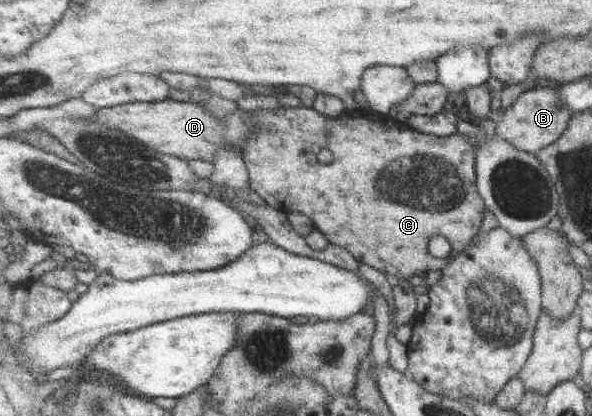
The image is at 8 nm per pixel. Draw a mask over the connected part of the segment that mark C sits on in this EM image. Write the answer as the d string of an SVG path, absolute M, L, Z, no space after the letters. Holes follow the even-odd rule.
M313 105L302 107L287 107L277 109L262 109L251 111L250 116L258 123L258 127L248 135L248 145L243 149L244 160L248 164L250 182L252 189L271 207L284 212L301 212L311 217L319 231L323 233L329 243L339 244L346 247L348 251L360 262L371 266L381 273L395 276L398 279L421 276L429 271L442 271L448 267L457 256L468 250L476 239L476 235L482 230L484 219L489 210L480 195L476 184L476 152L469 140L463 134L440 136L432 133L423 133L413 129L407 121L395 119L392 114L381 114L373 109L352 110L341 117L326 117L319 113ZM323 149L329 149L335 157L333 163L323 165L319 163L319 153ZM435 235L444 236L451 245L451 253L443 259L433 257L429 253L429 241Z

